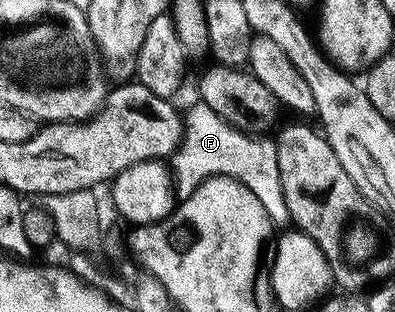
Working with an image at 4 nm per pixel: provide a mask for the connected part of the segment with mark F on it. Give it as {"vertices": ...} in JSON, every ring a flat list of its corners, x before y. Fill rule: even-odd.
{"vertices":[[204,101,195,102,188,111,183,111,180,142,170,156,170,169,174,175,177,199,183,200,191,196,208,178,233,178,250,188,250,192,254,192,258,200,262,200,262,208,266,208,273,227,287,227,290,219,286,196,282,192,282,176,278,168,276,146,263,142,260,138,251,138,251,133,232,126]]}

